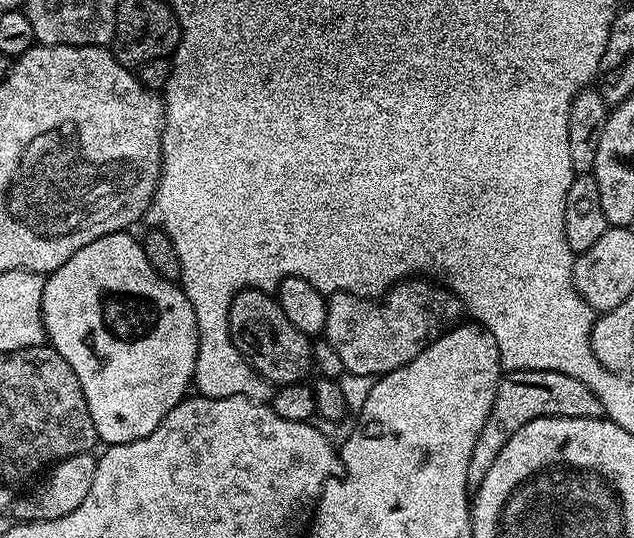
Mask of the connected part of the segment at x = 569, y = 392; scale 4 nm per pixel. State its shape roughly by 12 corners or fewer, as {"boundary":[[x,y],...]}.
{"boundary":[[558,371],[505,372],[474,443],[468,484],[539,417],[604,417],[598,395]]}

